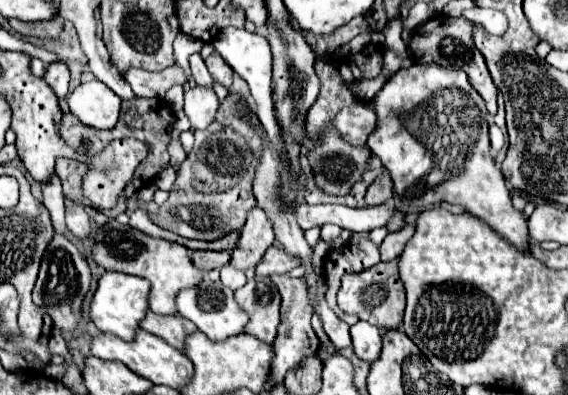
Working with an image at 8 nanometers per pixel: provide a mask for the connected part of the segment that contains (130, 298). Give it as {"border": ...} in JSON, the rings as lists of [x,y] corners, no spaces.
{"border":[[[106,271],[100,279],[98,279],[98,289],[92,297],[90,303],[90,319],[92,323],[106,333],[114,333],[124,341],[130,341],[134,337],[134,329],[138,327],[140,319],[144,319],[146,311],[148,311],[148,297],[150,291],[150,283],[142,277],[134,277],[134,275],[126,275],[126,273],[114,273],[114,271]]]}

